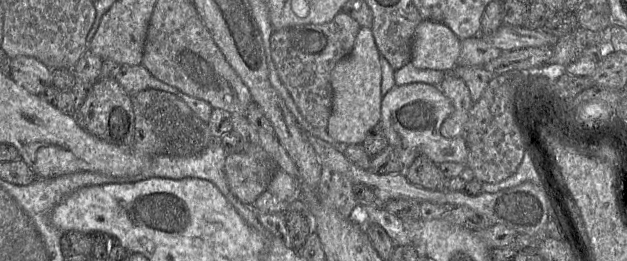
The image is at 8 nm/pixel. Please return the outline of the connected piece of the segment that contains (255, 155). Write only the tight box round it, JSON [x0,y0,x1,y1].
[224,145,277,205]

